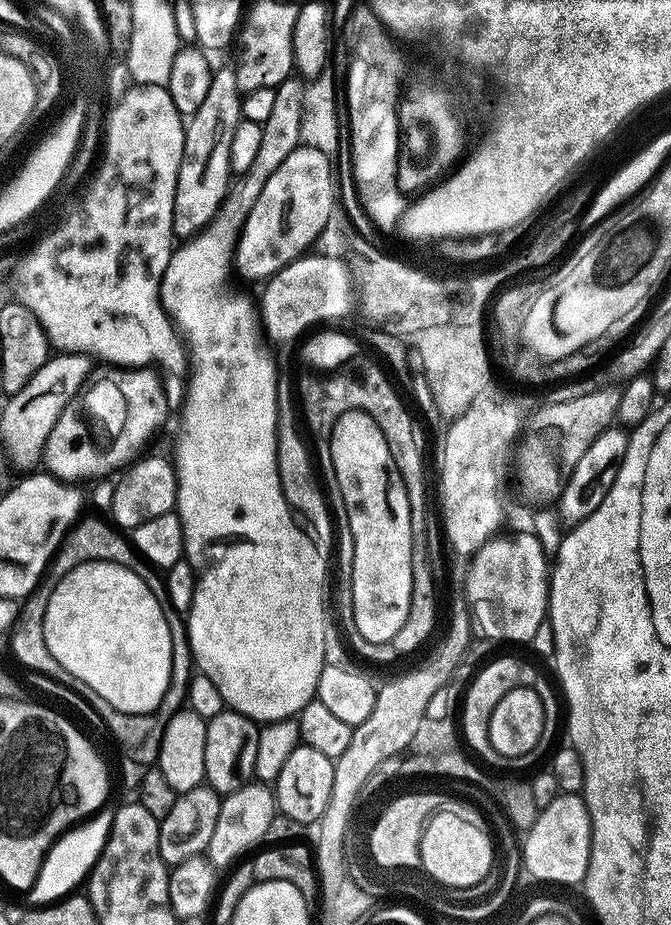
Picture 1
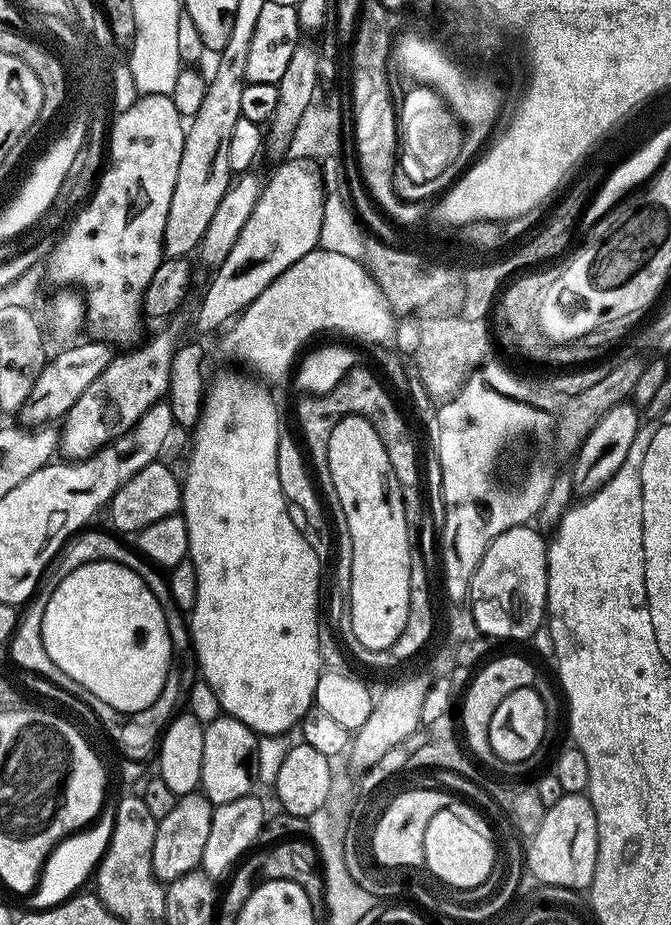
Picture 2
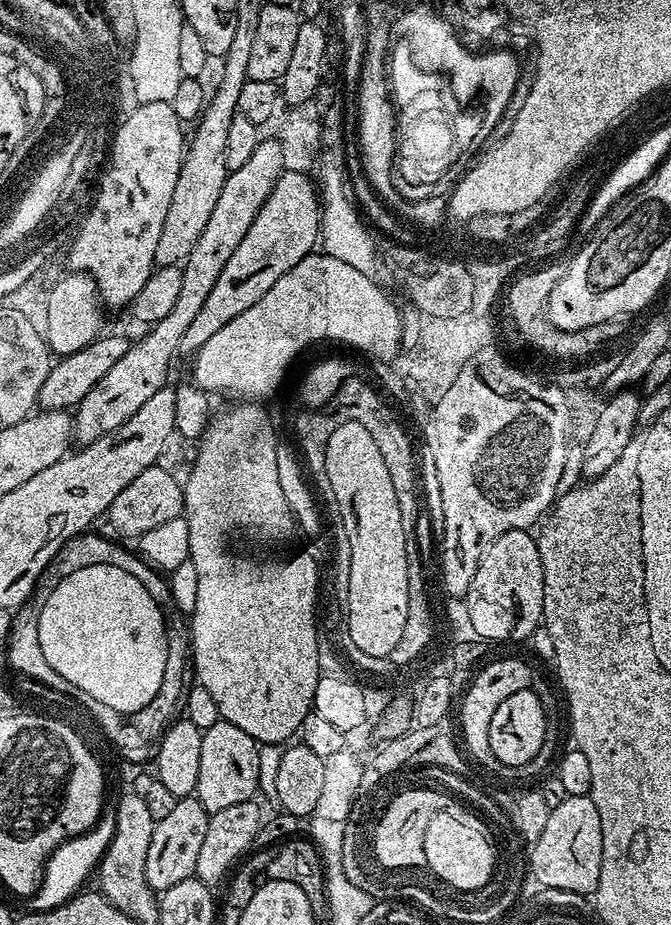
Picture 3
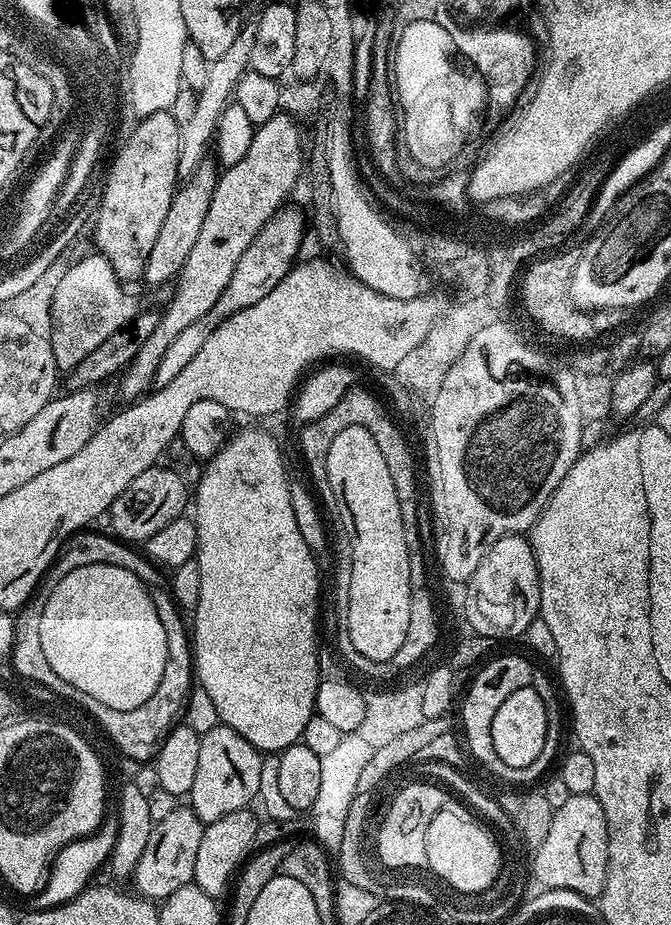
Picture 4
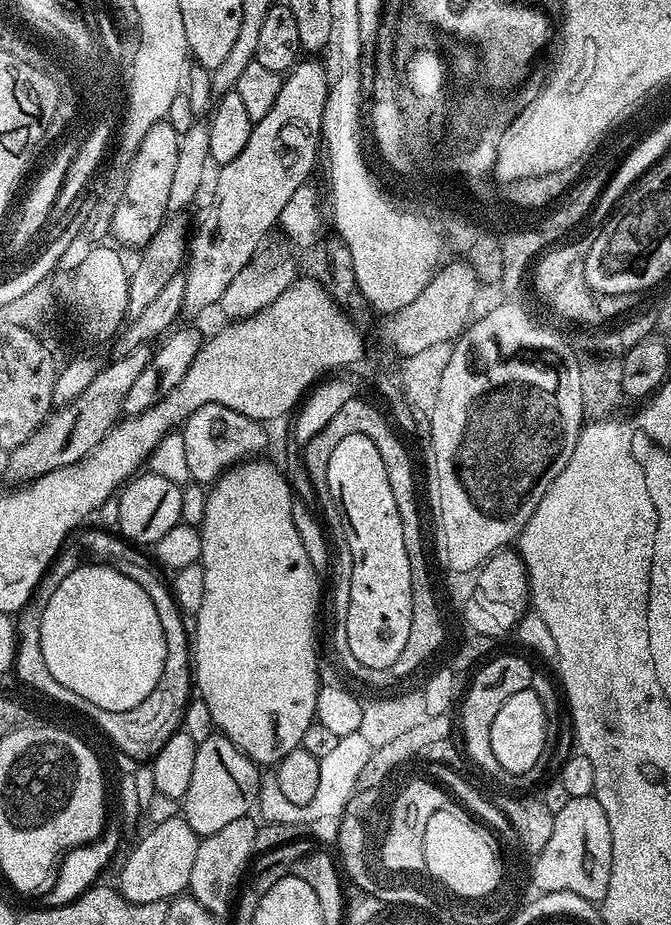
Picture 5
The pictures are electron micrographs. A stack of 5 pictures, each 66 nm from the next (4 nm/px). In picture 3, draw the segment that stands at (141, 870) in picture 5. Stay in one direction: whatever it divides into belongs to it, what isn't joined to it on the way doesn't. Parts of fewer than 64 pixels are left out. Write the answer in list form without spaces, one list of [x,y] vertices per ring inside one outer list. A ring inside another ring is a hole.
[[[195,795],[181,796],[172,813],[156,821],[154,838],[150,838],[150,850],[146,853],[146,880],[153,892],[165,892],[177,882],[196,875],[198,854],[202,850],[202,842],[206,842],[209,815]]]

